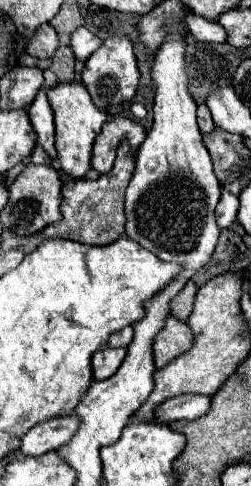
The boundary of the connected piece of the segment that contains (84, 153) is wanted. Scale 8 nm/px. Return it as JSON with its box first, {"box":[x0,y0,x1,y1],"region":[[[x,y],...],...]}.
{"box":[47,82,107,178],"region":[[[61,82],[47,92],[55,114],[55,148],[59,152],[59,170],[71,178],[83,178],[91,170],[91,148],[95,136],[107,122],[107,114],[97,110],[87,88],[81,82]]]}

